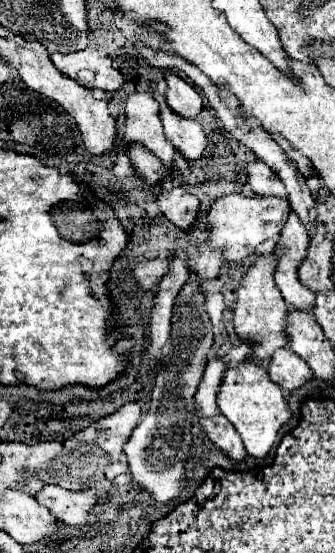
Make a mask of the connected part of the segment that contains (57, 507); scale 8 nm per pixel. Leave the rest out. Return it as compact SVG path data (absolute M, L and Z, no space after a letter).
M46 484L42 492L36 496L36 500L42 506L46 506L54 516L58 516L58 520L78 530L86 526L88 512L94 508L96 498L98 498L98 492L94 488L86 492L70 492L56 484Z

